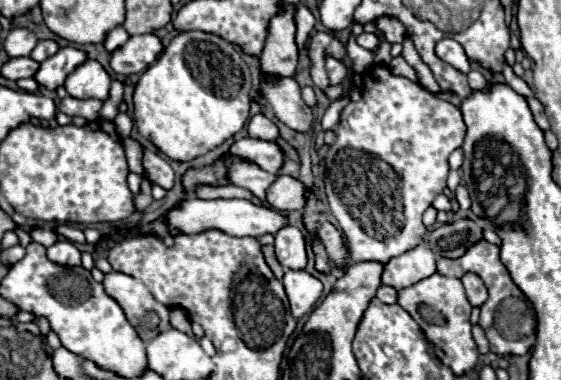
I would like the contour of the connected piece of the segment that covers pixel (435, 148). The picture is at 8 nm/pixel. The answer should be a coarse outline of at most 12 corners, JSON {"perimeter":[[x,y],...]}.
{"perimeter":[[363,72],[325,156],[351,260],[421,244],[457,106]]}

